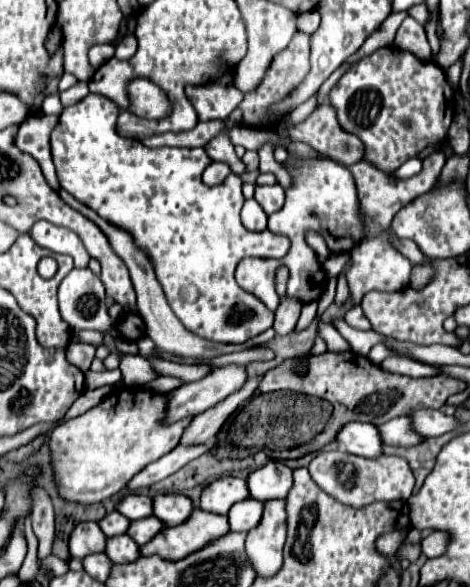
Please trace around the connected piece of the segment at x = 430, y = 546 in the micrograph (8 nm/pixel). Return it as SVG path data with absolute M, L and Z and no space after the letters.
M432 532L430 536L426 536L424 540L422 540L422 552L428 556L428 558L436 558L438 554L442 554L446 548L446 538L444 538L444 534L440 534L440 532Z

